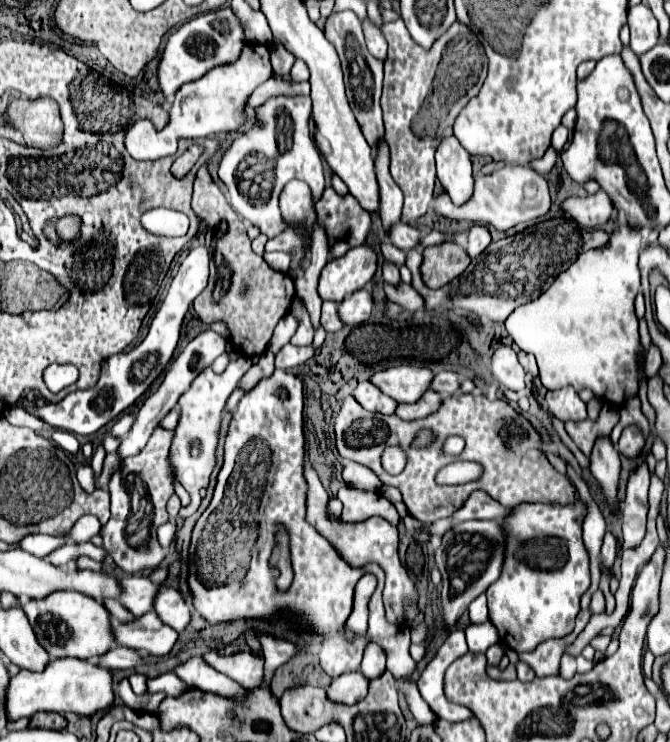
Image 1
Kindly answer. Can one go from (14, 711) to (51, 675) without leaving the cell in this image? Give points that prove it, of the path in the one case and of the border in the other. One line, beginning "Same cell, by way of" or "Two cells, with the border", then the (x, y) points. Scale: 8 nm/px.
Same cell, by way of (30, 690)

